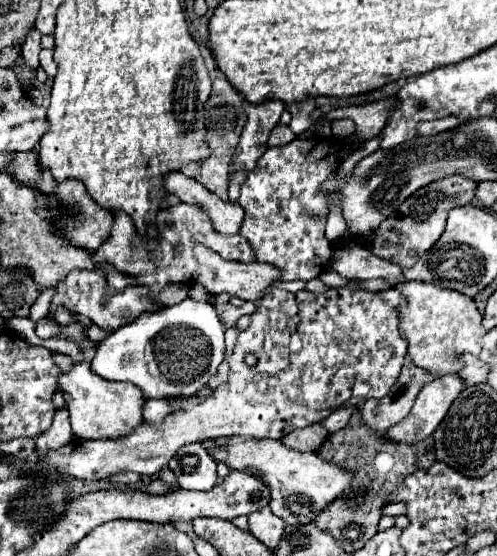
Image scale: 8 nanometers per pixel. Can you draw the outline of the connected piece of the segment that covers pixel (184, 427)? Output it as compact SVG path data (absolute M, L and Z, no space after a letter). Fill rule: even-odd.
M271 288L257 304L257 310L251 314L251 324L245 332L239 334L237 344L235 344L235 352L229 356L229 380L227 384L221 384L219 388L213 390L211 396L207 396L201 404L193 406L191 410L171 410L165 420L161 424L151 424L151 422L141 422L133 432L127 434L127 438L117 438L117 440L71 440L69 444L57 448L57 450L47 450L43 456L39 456L39 460L35 462L35 472L43 472L43 474L59 474L59 476L71 476L71 478L79 478L79 480L101 480L101 478L109 478L113 474L123 474L123 472L137 472L137 474L147 474L153 476L157 474L163 466L167 466L167 462L173 458L173 454L177 454L177 450L181 446L193 444L193 442L203 442L203 440L217 440L221 436L249 436L249 438L281 438L285 434L289 434L295 428L305 428L309 424L315 422L323 422L333 410L341 408L341 406L362 406L364 402L373 398L383 398L389 394L391 386L397 382L397 376L401 372L405 354L407 354L407 342L403 340L401 332L399 332L399 306L403 306L407 302L405 296L401 296L395 288L387 288L381 292L367 292L367 290L351 290L351 288L331 288L323 294L313 294L307 290L299 290L299 292L287 292L281 288ZM247 354L255 354L257 364L255 366L247 366L245 364L245 356Z

